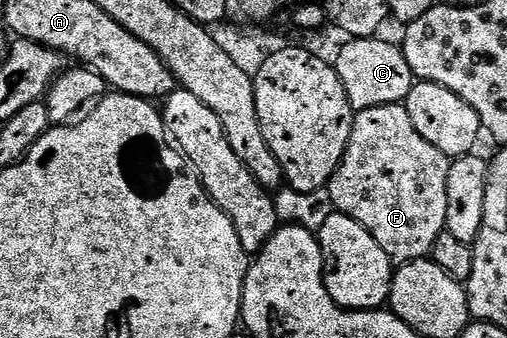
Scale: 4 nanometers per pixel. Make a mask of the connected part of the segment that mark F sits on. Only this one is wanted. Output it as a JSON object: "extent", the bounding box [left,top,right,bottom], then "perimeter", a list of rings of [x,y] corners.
{"extent":[328,105,450,263],"perimeter":[[[404,105],[358,110],[351,140],[328,190],[334,207],[363,224],[394,263],[413,262],[416,258],[429,258],[435,240],[446,230],[450,161],[435,144],[427,144],[415,132]]]}

